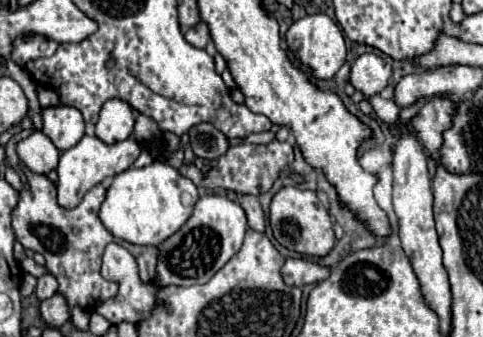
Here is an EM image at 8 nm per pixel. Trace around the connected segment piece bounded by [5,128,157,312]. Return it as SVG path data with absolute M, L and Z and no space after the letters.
M33 128L23 130L23 132L15 134L5 146L7 160L23 182L23 190L19 192L19 202L17 202L15 210L11 212L11 224L13 224L13 230L15 230L15 238L23 244L23 248L39 252L39 254L45 256L47 270L49 270L49 274L53 274L57 278L59 294L67 300L67 306L69 308L81 306L87 312L93 312L101 302L105 302L105 300L109 300L117 294L119 284L111 282L111 280L105 280L101 276L101 256L103 256L105 246L111 244L111 242L117 242L123 248L127 248L133 254L133 258L137 260L141 282L151 282L153 280L153 270L155 270L155 264L157 264L157 248L155 246L135 246L135 244L125 242L125 240L121 242L121 240L113 238L103 228L103 224L99 222L99 216L97 216L99 206L105 200L105 188L101 184L93 186L87 192L87 200L83 200L77 208L67 210L67 208L61 208L55 200L55 184L47 176L31 172L21 162L21 158L15 152L15 146L17 146L19 140L27 138L33 132L35 132Z

